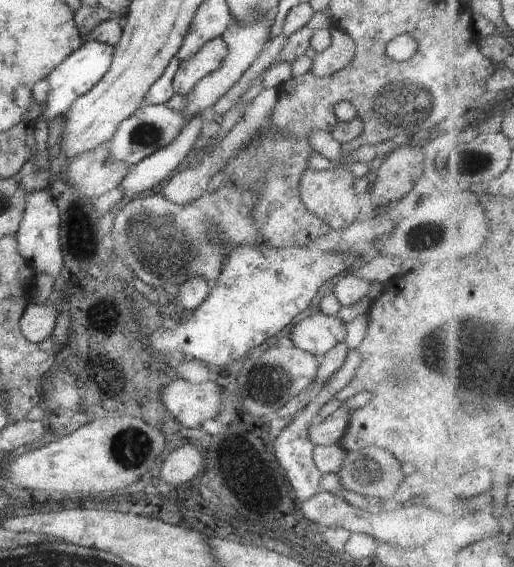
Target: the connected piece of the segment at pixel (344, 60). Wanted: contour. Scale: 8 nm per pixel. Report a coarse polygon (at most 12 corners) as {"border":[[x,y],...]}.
{"border":[[333,29],[327,50],[311,54],[311,71],[321,78],[347,68],[353,42]]}

